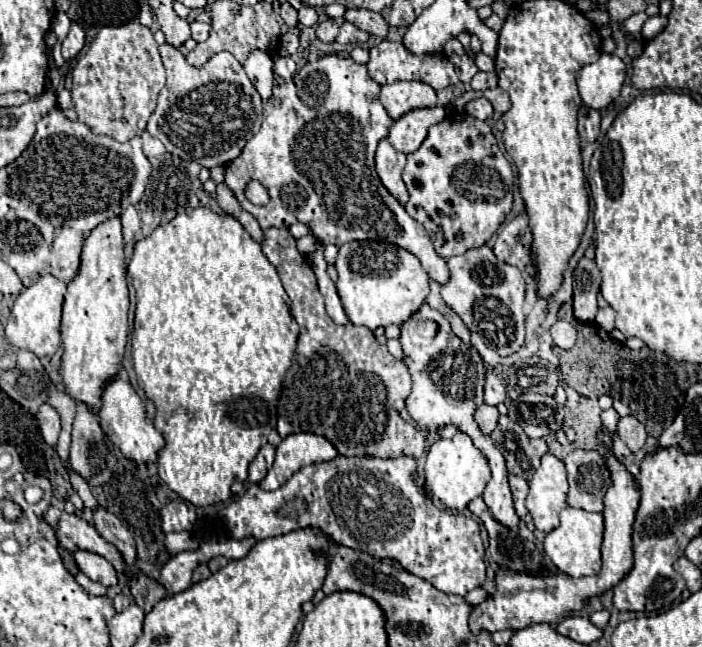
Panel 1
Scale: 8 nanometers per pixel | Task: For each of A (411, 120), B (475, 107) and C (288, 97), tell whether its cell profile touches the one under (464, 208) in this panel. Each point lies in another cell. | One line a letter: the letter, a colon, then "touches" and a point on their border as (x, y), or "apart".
A: touches (427, 134)
B: touches (476, 118)
C: touches (425, 231)

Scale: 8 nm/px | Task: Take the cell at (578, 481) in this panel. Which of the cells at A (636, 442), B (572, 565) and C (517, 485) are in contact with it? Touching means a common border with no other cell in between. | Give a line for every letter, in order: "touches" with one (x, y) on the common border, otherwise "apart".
A: apart
B: touches (584, 509)
C: apart

